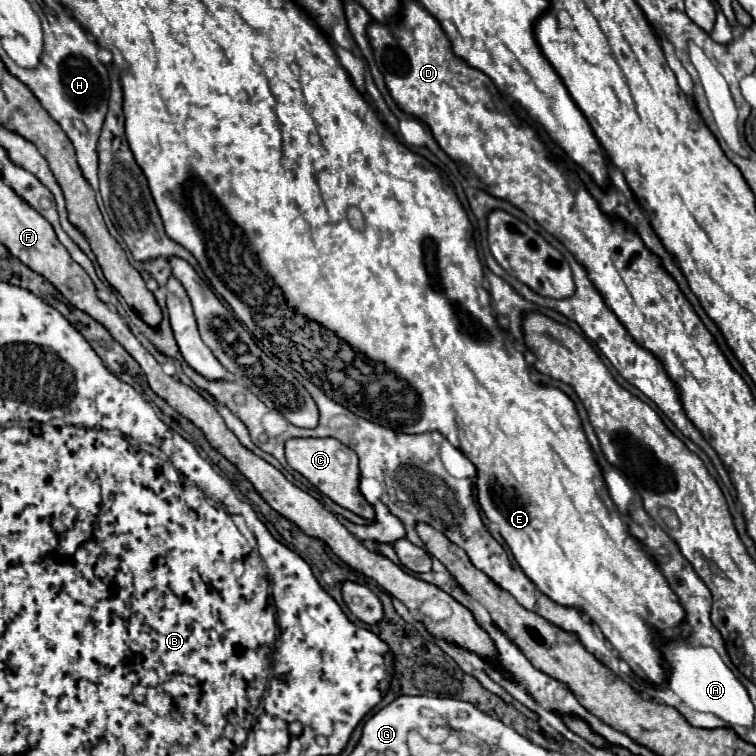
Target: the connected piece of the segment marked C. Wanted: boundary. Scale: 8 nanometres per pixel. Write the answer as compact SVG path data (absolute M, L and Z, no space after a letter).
M303 438L303 440L287 440L285 444L285 458L289 466L297 472L301 472L319 492L329 496L335 504L341 508L351 510L353 514L365 518L365 520L375 520L375 510L373 506L363 498L359 490L359 456L341 444L335 438Z

